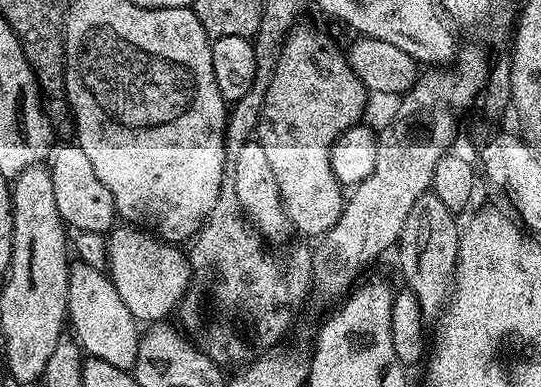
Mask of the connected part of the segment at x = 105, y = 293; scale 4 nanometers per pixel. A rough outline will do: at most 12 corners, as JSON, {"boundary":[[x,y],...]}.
{"boundary":[[71,263],[68,328],[123,370],[140,324],[101,268]]}

